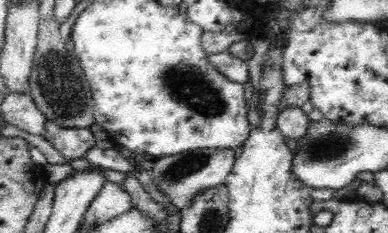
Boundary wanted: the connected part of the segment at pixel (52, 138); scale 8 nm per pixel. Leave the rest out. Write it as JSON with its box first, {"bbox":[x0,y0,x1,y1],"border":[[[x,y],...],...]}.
{"bbox":[41,118,95,158],"border":[[[46,118],[46,126],[41,137],[49,141],[65,158],[81,158],[95,146],[95,138],[88,128],[61,128]]]}

